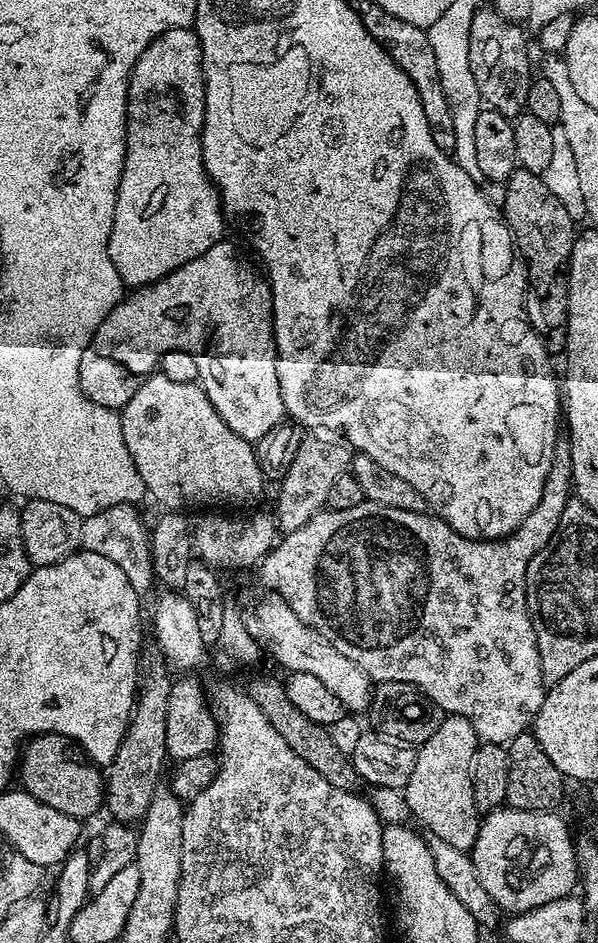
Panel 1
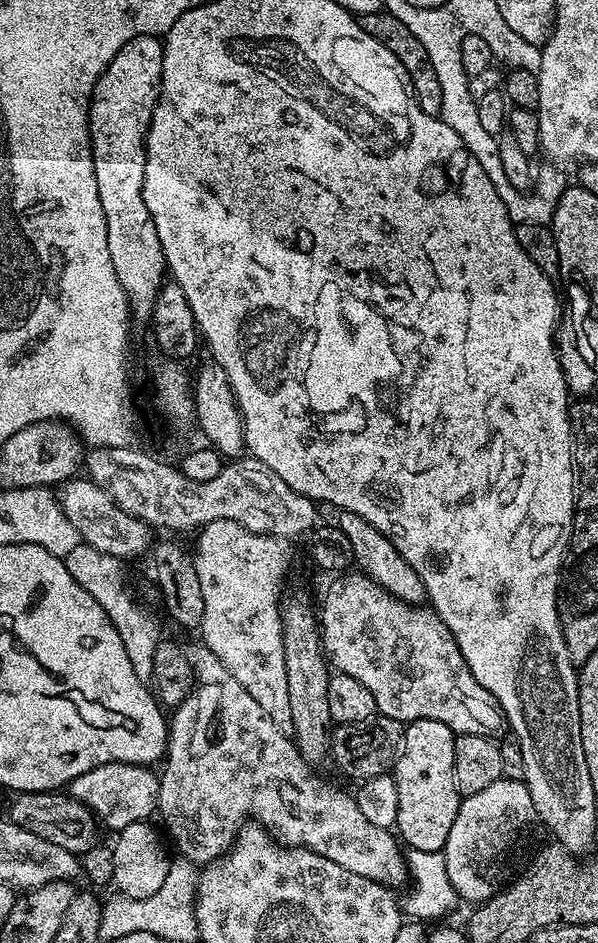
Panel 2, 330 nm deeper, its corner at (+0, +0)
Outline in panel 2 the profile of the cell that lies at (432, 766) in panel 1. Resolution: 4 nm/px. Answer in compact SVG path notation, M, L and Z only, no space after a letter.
M414 720L405 727L404 748L394 769L398 786L395 831L409 849L443 853L446 838L450 838L450 826L454 826L462 799L454 778L455 741L446 722Z

